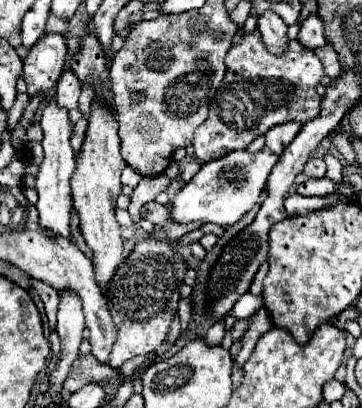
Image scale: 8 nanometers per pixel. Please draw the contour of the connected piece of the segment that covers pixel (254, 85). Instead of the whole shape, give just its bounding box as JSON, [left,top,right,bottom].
[193,30,323,162]

